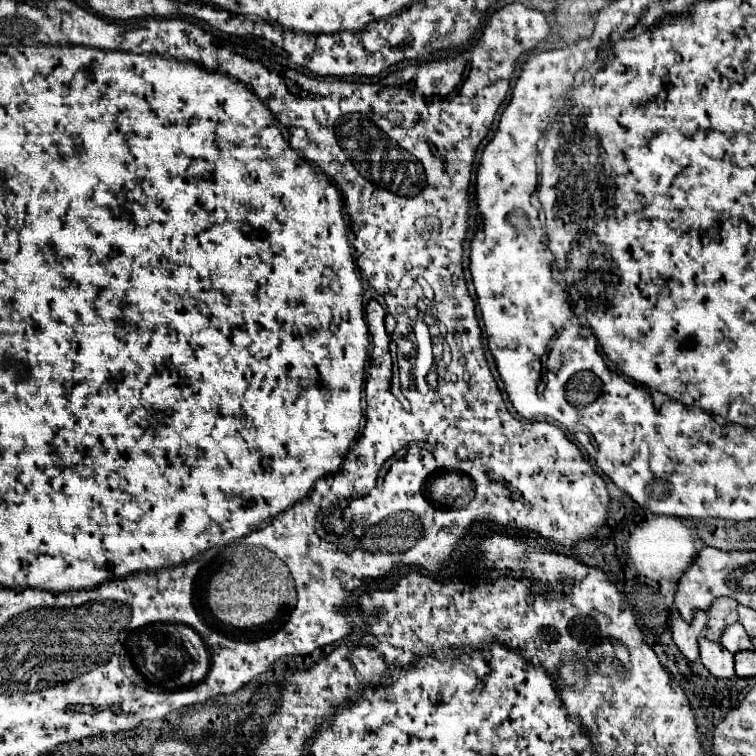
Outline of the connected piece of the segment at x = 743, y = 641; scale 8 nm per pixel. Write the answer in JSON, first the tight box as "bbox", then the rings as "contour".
{"bbox":[720,622,752,654],"contour":[[[734,622],[732,626],[726,626],[724,634],[720,636],[720,644],[730,650],[732,654],[736,654],[738,650],[752,650],[752,642],[746,634],[746,630],[740,626],[740,622]]]}

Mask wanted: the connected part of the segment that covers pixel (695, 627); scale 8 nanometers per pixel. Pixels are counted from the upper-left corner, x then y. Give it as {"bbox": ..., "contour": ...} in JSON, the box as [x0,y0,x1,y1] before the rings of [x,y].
{"bbox":[670,610,706,662],"contour":[[[672,610],[670,614],[670,630],[672,630],[672,640],[678,646],[678,650],[690,660],[696,662],[698,660],[698,636],[702,634],[704,626],[706,626],[706,612],[696,610],[694,620],[692,622],[684,622],[678,614],[678,610]]]}

